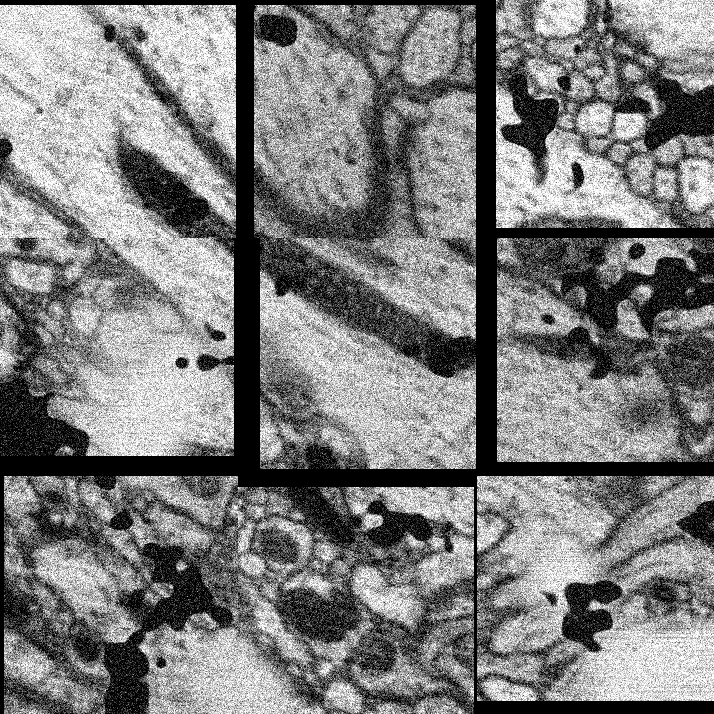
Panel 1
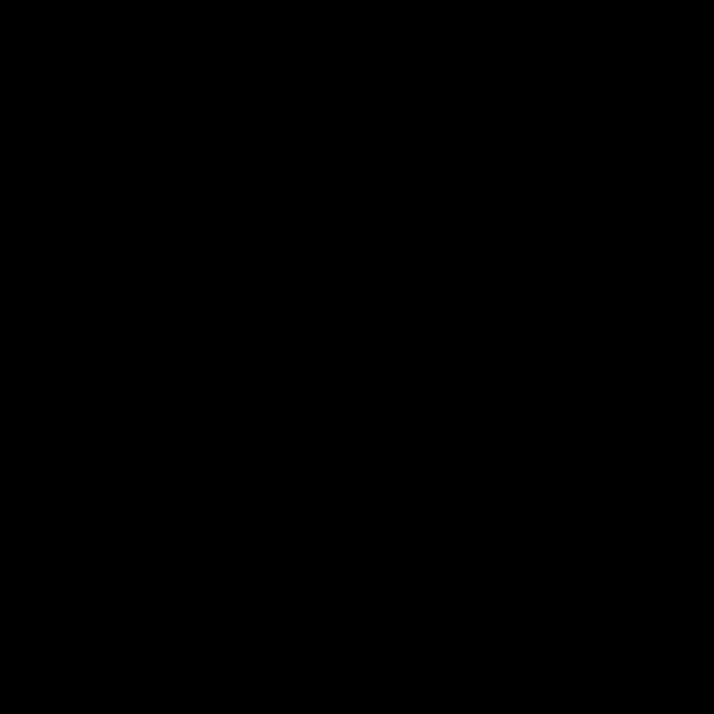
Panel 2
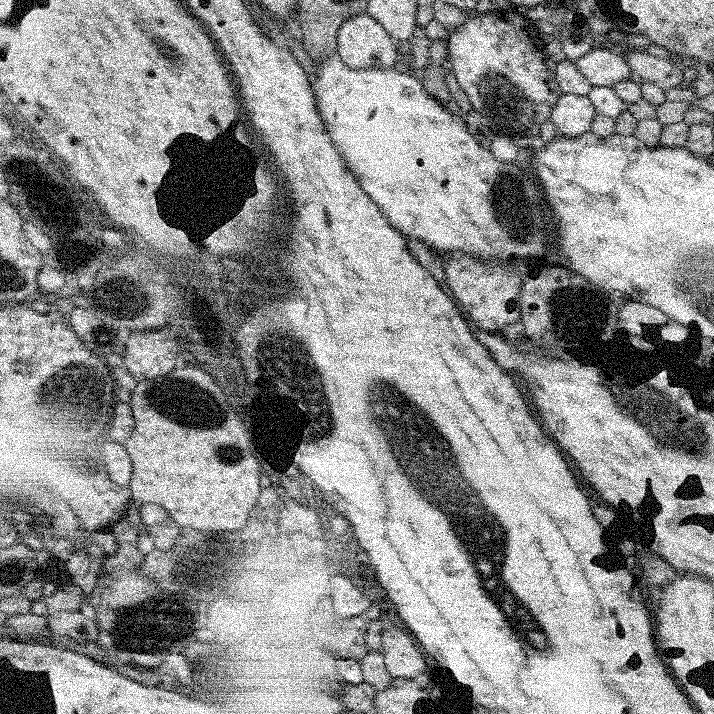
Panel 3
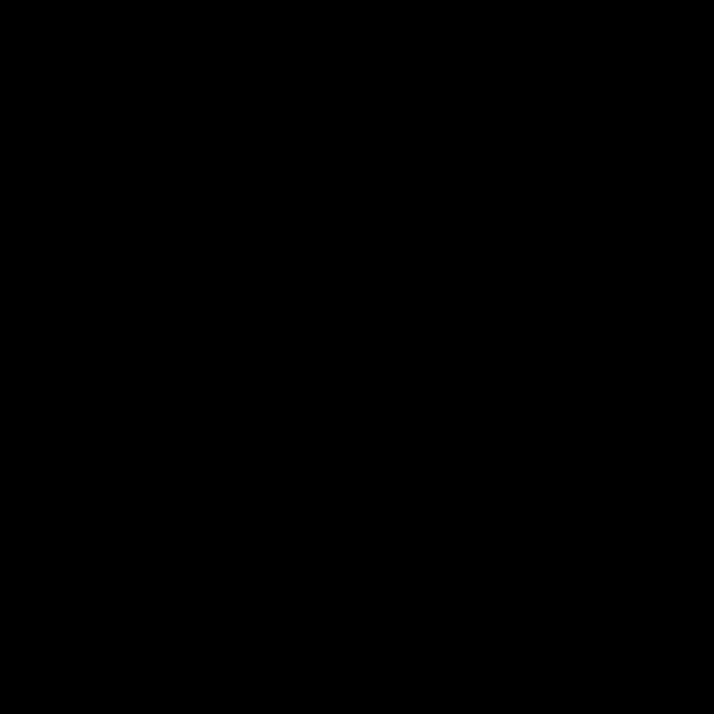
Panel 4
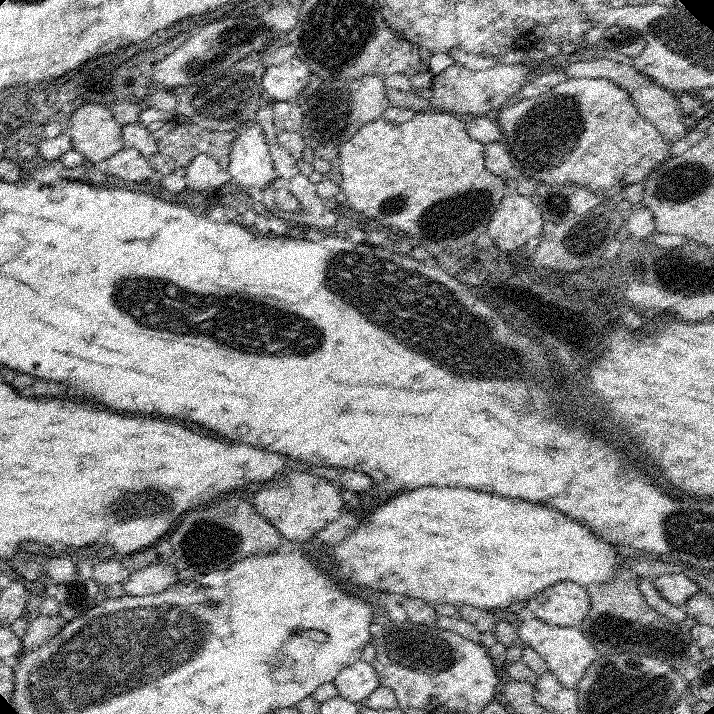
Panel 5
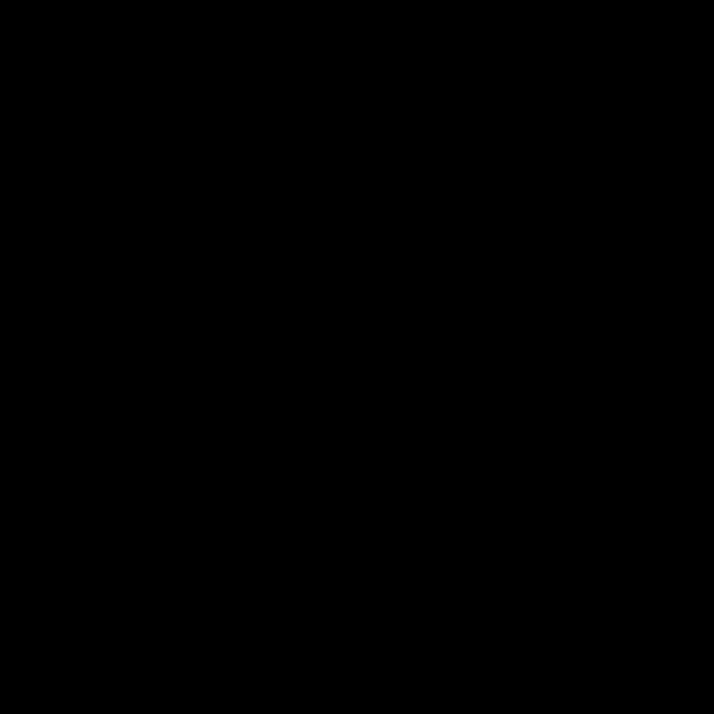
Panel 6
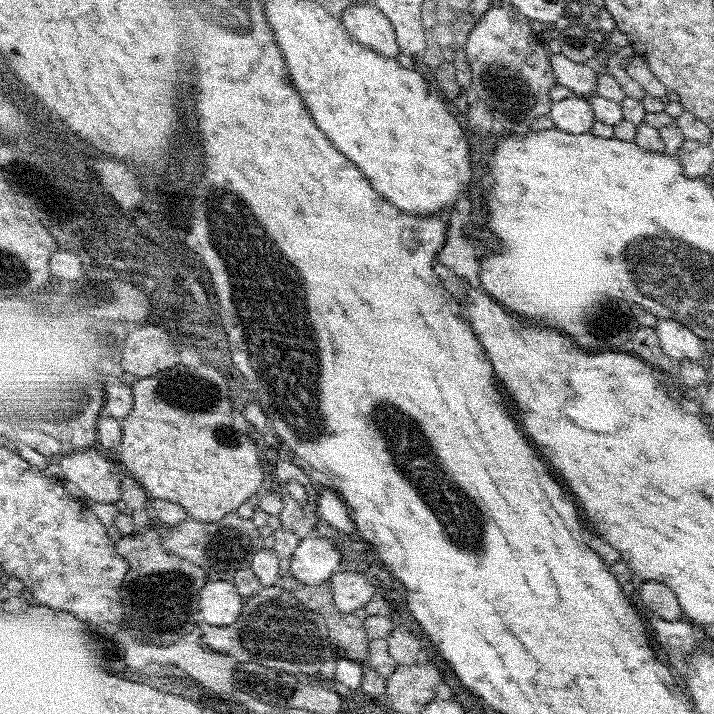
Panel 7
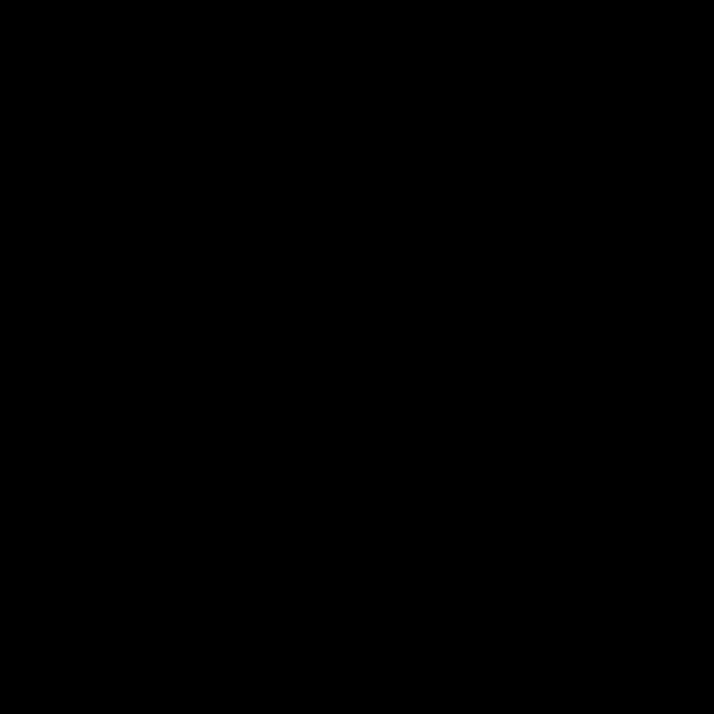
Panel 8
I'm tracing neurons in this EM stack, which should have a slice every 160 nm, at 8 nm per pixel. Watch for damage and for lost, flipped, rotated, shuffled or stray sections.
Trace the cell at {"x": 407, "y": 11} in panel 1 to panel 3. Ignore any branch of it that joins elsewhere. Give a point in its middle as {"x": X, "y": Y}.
{"x": 364, "y": 43}

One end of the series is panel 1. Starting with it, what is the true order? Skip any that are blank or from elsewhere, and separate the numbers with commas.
1, 7, 5, 3

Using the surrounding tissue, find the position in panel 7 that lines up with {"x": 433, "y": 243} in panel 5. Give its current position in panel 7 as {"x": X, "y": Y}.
{"x": 224, "y": 390}

